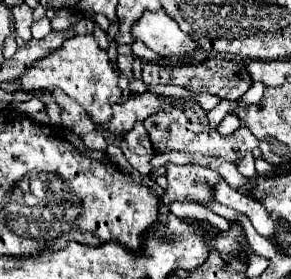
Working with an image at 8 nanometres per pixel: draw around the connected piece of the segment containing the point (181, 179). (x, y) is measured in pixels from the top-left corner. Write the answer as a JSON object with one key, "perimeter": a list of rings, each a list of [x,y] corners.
{"perimeter":[[[167,163],[167,193],[161,197],[159,203],[159,221],[165,223],[167,213],[169,213],[169,205],[171,201],[189,201],[189,203],[211,203],[213,195],[211,195],[211,187],[219,181],[223,181],[219,177],[217,171],[213,169],[205,169],[199,165],[173,165]]]}

